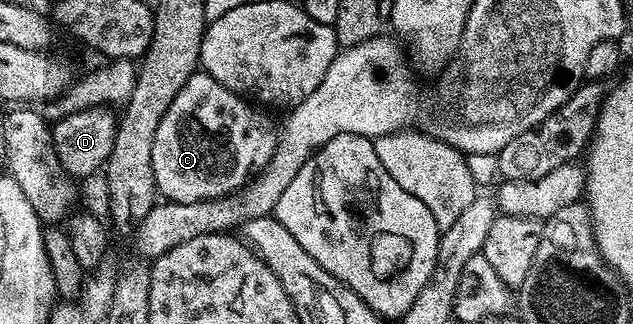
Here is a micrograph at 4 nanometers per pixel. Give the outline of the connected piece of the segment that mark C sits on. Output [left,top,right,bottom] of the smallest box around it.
[153,71,280,203]

